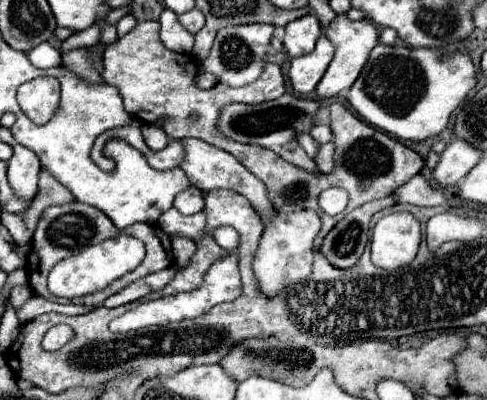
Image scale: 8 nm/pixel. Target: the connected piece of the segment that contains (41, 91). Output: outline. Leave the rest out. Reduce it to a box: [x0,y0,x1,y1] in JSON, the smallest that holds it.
[18,77,60,125]

